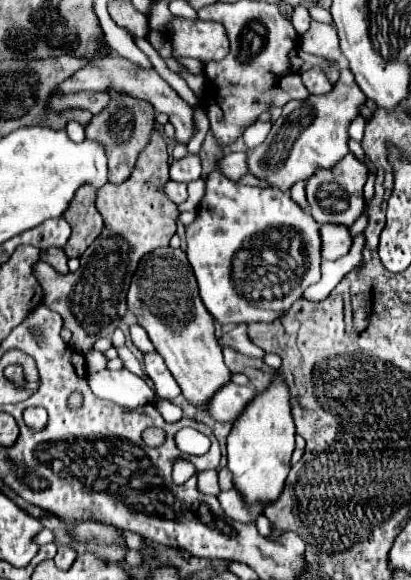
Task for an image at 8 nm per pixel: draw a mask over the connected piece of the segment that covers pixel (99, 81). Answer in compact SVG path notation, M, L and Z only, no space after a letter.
M110 54L110 56L104 56L104 58L98 58L90 64L86 64L84 68L80 68L76 74L72 74L70 78L66 78L60 86L58 86L58 92L64 92L64 94L74 94L74 92L82 92L82 90L92 90L92 92L118 92L118 94L128 94L128 96L134 96L138 100L146 100L154 106L156 114L164 112L170 122L174 124L176 128L176 140L180 144L186 144L190 138L192 138L192 132L194 132L194 124L192 124L192 108L176 94L176 90L164 82L158 72L154 68L142 68L118 54Z

